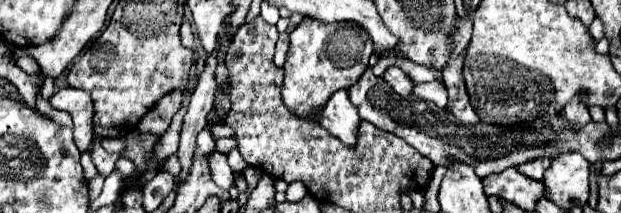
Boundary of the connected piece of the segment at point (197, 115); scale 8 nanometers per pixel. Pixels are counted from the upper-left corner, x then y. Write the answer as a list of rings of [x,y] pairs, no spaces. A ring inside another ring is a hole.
[[[209,58],[207,64],[205,64],[205,72],[201,74],[199,84],[197,84],[193,96],[191,96],[191,102],[189,102],[189,108],[187,108],[187,114],[185,114],[185,120],[183,120],[181,142],[179,142],[179,152],[177,152],[179,162],[183,166],[181,180],[185,180],[187,174],[189,174],[197,132],[203,130],[207,114],[209,114],[211,104],[213,104],[213,94],[215,94],[215,88],[217,88],[217,82],[215,82],[215,76],[213,76],[215,66],[217,66],[217,60]]]

